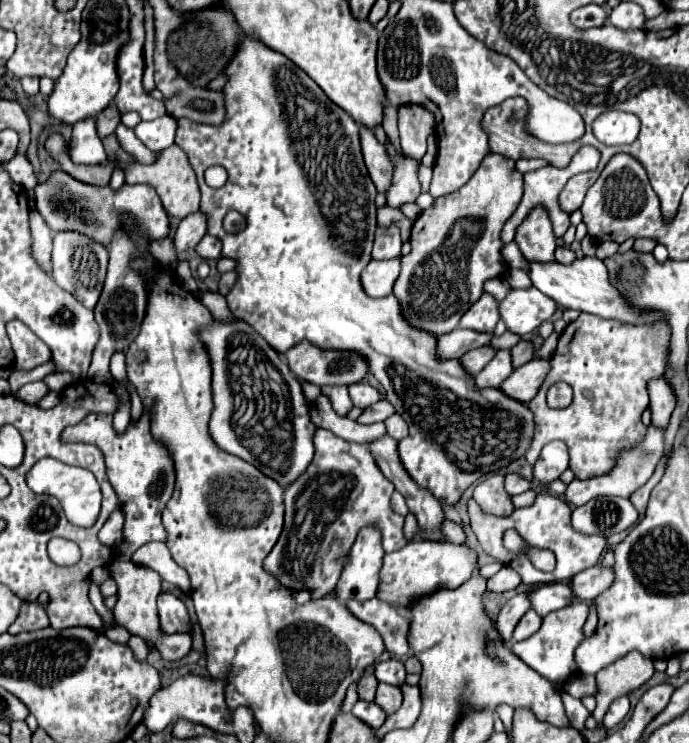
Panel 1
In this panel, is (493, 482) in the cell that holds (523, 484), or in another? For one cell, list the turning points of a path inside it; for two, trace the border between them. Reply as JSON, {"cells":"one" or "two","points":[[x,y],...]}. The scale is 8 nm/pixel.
{"cells":"two","points":[[505,476],[504,488],[511,497]]}

